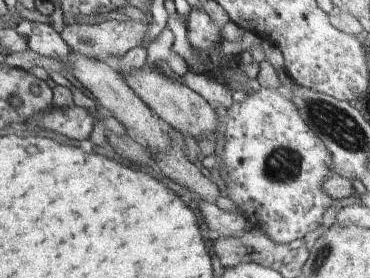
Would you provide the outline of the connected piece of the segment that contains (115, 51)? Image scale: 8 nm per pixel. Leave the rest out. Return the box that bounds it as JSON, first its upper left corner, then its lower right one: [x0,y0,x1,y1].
[61,20,147,62]

